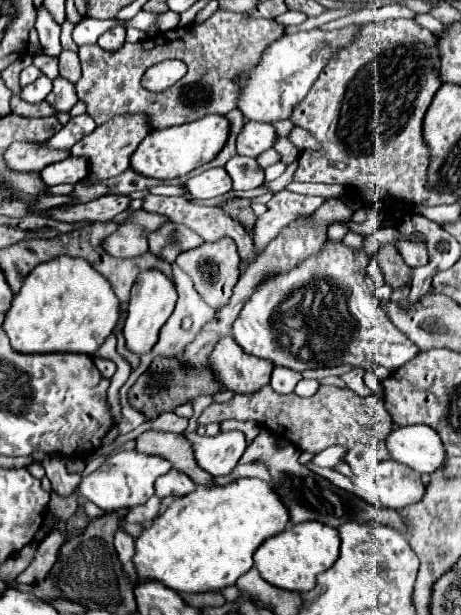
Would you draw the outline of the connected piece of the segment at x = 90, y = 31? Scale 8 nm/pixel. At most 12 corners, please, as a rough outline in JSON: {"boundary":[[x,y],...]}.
{"boundary":[[84,18],[72,32],[72,40],[94,44],[116,20]]}

